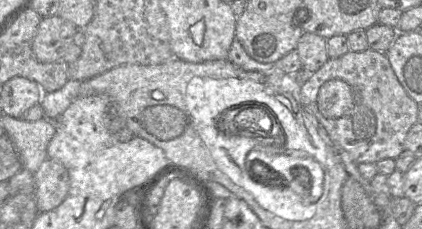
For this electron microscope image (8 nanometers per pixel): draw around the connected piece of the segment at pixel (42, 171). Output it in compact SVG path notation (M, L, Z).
M45 159L34 173L36 205L39 213L57 208L69 191L67 169L58 161Z

